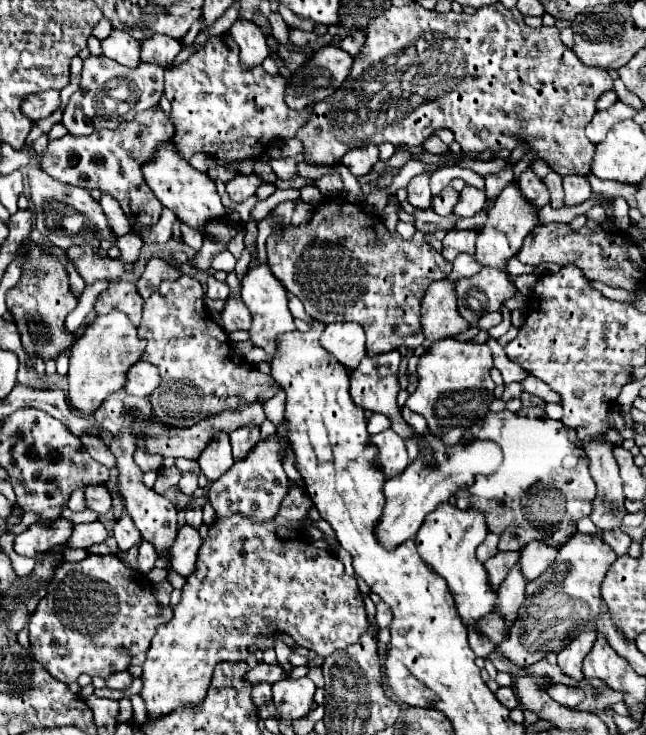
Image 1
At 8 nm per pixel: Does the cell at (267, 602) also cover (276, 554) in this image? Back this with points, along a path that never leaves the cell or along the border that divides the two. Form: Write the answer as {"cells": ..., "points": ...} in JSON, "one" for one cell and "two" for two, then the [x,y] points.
{"cells":"one","points":[[286,580]]}

